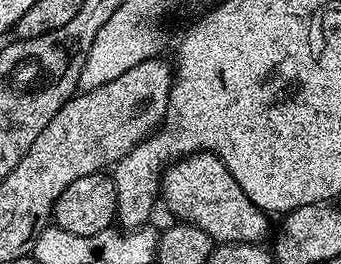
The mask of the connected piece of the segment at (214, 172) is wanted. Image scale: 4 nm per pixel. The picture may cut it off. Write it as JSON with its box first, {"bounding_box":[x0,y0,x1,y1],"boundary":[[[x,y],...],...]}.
{"bounding_box":[159,151,271,244],"boundary":[[[192,151],[181,159],[175,160],[164,170],[159,185],[161,203],[167,206],[172,220],[188,223],[215,240],[216,244],[224,243],[254,243],[264,242],[267,234],[270,236],[271,223],[268,212],[262,211],[237,185],[233,173],[219,156],[209,151]]]}

